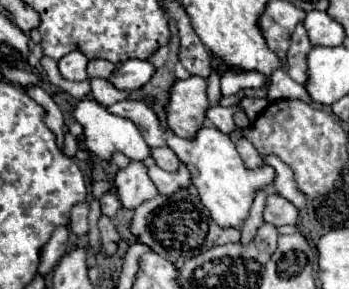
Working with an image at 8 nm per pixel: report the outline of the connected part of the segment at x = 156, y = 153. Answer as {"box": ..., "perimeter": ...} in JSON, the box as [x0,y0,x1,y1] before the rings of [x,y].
{"box":[151,147,179,171],"perimeter":[[[159,147],[159,149],[151,149],[151,155],[153,155],[153,159],[157,161],[157,165],[161,167],[161,169],[165,169],[165,171],[177,171],[179,169],[179,159],[177,159],[177,155],[169,149],[169,147]]]}

